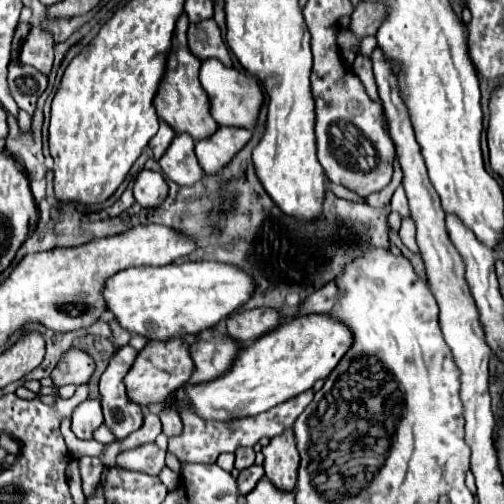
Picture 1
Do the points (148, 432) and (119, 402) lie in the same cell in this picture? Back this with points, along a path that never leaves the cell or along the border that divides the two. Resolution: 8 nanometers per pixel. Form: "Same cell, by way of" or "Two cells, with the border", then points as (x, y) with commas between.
Two cells, with the border (120, 441), (124, 438), (127, 438), (132, 432), (138, 430), (138, 428), (142, 427), (143, 415), (145, 412)

